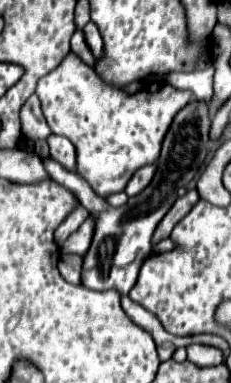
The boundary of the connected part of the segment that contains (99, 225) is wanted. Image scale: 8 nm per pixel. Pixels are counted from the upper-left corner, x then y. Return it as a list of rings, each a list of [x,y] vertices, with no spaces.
[[[190,101],[172,121],[164,143],[162,153],[158,157],[158,171],[154,175],[154,181],[136,197],[130,197],[122,207],[112,207],[102,197],[98,197],[90,185],[82,177],[78,177],[76,171],[64,169],[58,161],[52,157],[44,157],[44,167],[48,175],[64,185],[66,189],[74,191],[80,203],[94,215],[94,241],[90,243],[90,249],[84,255],[82,263],[82,275],[80,285],[92,291],[108,291],[118,289],[122,295],[128,295],[138,279],[138,271],[146,257],[152,253],[152,233],[156,225],[162,221],[166,211],[176,201],[176,191],[182,183],[190,183],[196,175],[198,167],[206,159],[206,145],[210,145],[210,117],[208,117],[208,105],[206,101]]]

